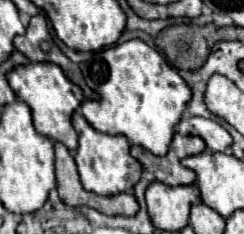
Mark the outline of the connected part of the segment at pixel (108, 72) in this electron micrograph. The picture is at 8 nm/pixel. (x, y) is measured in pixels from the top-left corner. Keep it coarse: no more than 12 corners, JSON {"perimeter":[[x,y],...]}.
{"perimeter":[[128,40],[82,64],[92,128],[156,156],[192,90],[158,50]]}

